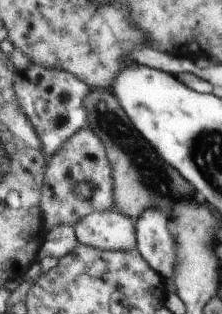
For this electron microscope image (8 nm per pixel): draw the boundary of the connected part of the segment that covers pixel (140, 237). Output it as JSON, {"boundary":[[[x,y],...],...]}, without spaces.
{"boundary":[[[150,208],[135,221],[136,251],[162,279],[174,275],[176,243],[167,227],[168,219]]]}

